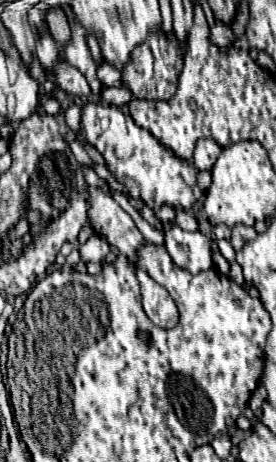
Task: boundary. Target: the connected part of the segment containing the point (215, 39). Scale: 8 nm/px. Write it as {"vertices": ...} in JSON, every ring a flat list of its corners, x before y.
{"vertices":[[214,21,214,23,210,25,210,41,212,41,214,45,218,45,220,51,228,51,228,49,232,47,234,39,236,39,236,35,232,33,230,25,226,25,226,23,222,23,222,21]]}

